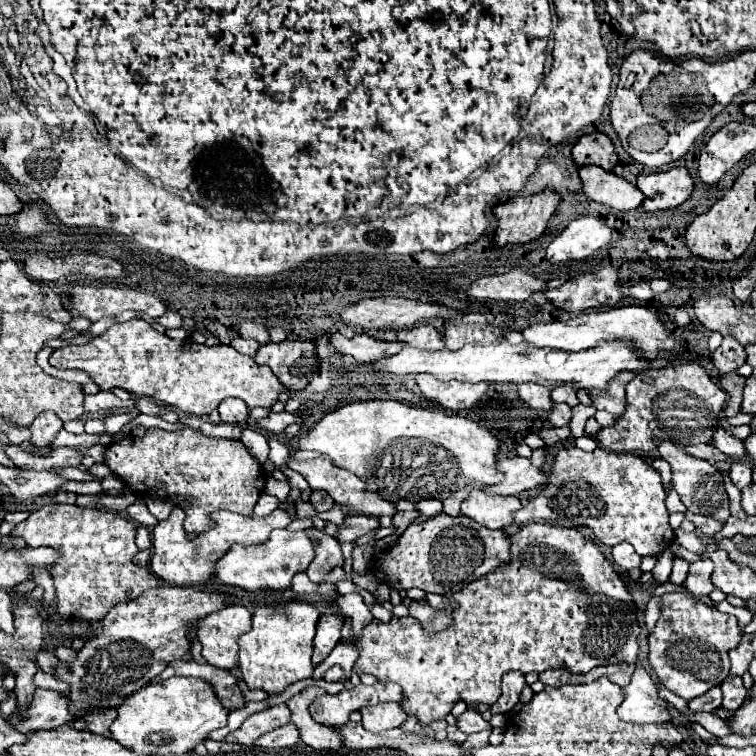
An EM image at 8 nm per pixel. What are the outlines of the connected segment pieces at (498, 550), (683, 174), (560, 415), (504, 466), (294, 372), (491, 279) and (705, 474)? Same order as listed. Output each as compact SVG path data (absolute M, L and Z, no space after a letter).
M437 513L421 523L411 523L393 547L377 553L373 571L379 577L385 577L397 591L407 591L411 587L439 595L447 591L461 591L467 583L481 579L501 563L509 561L507 539L509 537L503 531L481 527L465 515L451 517L447 513Z
M679 167L661 173L639 175L637 187L645 195L641 205L645 211L663 211L685 203L695 189L695 181L689 169Z
M555 403L553 409L547 411L547 421L555 427L561 427L561 425L567 425L571 419L571 407L565 405L565 403Z
M519 455L501 459L499 471L505 473L505 481L487 489L493 495L517 495L521 491L543 485L547 479L547 473L543 469L535 467L529 457L519 457Z
M309 339L265 343L257 349L255 361L259 365L267 365L291 393L303 391L309 385L313 373L321 367L321 357L315 351L315 343Z
M513 267L507 273L487 275L469 285L467 295L479 301L527 301L531 293L545 289L545 281L525 273L521 267Z
M661 441L657 451L671 465L673 489L677 491L677 495L681 497L681 501L691 513L707 515L719 521L729 517L729 503L727 503L725 485L723 485L723 473L717 467L713 467L711 463L705 463L705 459L693 459L691 455L685 455L685 451L681 451L677 445L667 441Z

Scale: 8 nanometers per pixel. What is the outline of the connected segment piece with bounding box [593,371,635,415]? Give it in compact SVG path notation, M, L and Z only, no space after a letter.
M623 371L621 375L617 375L607 389L603 389L597 397L593 395L593 405L597 409L609 411L613 415L621 415L625 411L625 385L635 377L635 373L631 371Z

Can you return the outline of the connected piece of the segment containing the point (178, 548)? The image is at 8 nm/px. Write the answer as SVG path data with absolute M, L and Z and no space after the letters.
M177 505L171 515L165 521L159 521L153 529L153 557L151 557L151 569L157 577L165 579L169 585L203 585L209 581L213 573L213 565L223 557L223 553L233 545L253 545L263 543L269 539L269 533L277 527L287 527L291 523L291 517L283 509L275 509L269 517L243 517L229 511L213 511L211 513L211 529L203 533L191 533L183 527L185 511Z

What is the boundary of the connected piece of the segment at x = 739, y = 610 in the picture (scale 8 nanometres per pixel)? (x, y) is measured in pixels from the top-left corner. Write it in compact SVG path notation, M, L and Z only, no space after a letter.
M735 607L733 611L735 611L735 613L729 613L729 611L721 612L735 616L738 620L738 625L742 630L744 629L745 625L751 622L752 616L754 616L750 611L743 607Z

